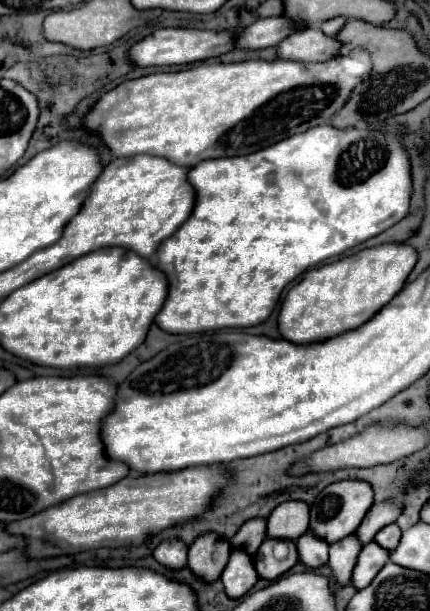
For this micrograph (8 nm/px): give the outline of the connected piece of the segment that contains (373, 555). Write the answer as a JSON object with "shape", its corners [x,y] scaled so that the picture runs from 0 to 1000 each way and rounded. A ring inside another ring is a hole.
{"shape":[[[860,885],[842,895],[833,908],[833,921],[819,938],[819,954],[828,964],[847,964],[865,954],[865,948],[879,941],[879,935],[907,918],[907,902],[884,895],[874,885]]]}

